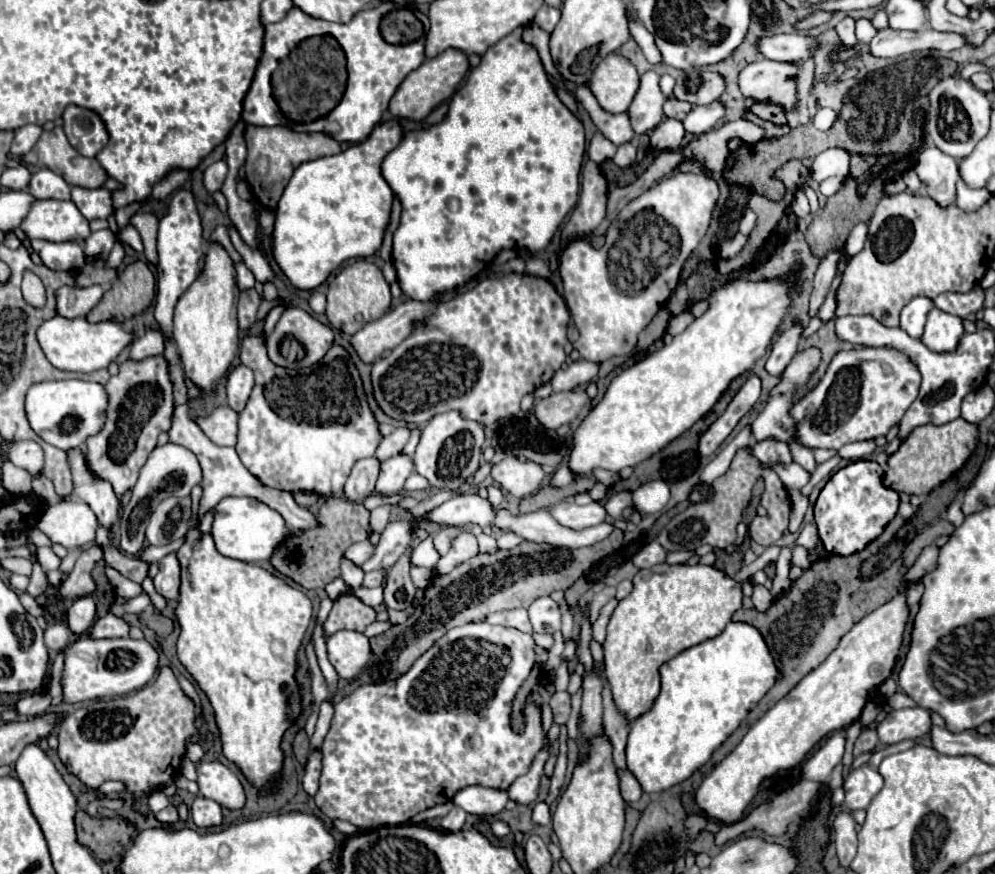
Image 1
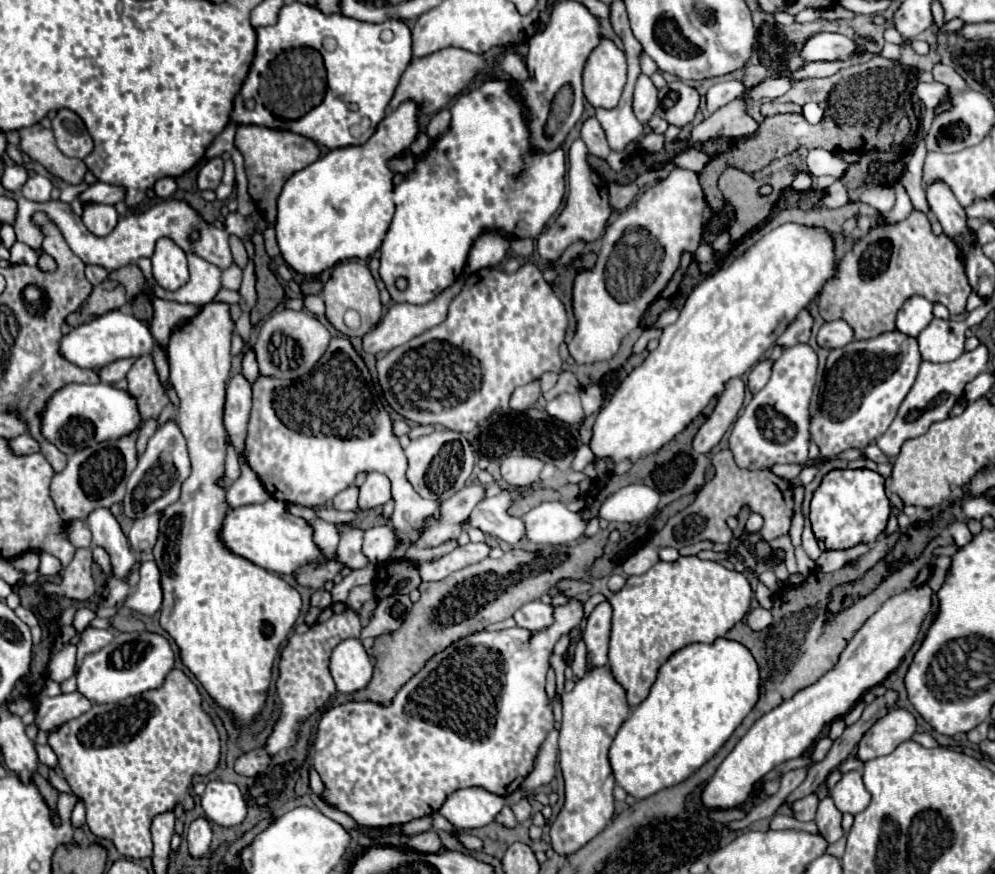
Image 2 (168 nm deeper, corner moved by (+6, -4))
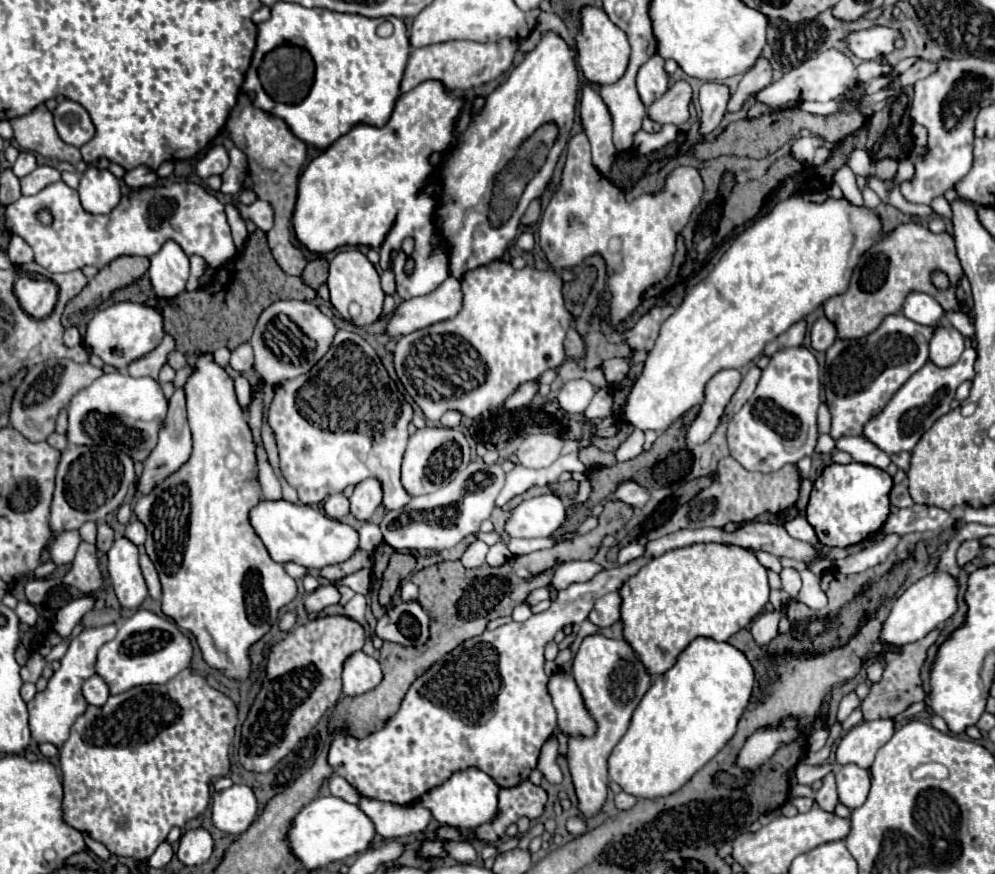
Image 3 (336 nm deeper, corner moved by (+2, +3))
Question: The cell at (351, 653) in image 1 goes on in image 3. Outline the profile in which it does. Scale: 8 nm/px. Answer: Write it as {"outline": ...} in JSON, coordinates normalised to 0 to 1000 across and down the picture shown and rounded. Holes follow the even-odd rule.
{"outline":[[[360,745],[346,759],[344,779],[346,779],[346,795],[356,797],[370,793],[384,779],[382,759],[376,752],[370,752],[364,745]]]}

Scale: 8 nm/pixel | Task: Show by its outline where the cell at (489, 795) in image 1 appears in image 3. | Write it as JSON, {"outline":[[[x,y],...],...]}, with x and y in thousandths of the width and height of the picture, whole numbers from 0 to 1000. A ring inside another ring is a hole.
{"outline":[[[472,878],[472,880],[464,880],[464,882],[454,884],[454,889],[448,896],[428,905],[418,916],[418,921],[430,926],[434,930],[434,935],[444,944],[462,946],[462,949],[476,949],[484,942],[490,942],[498,932],[498,928],[501,928],[501,898],[486,882]]]}

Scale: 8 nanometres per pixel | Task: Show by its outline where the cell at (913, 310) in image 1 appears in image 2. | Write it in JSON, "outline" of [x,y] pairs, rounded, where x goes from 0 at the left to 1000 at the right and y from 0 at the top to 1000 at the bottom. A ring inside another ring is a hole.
{"outline":[[[917,339],[903,355],[901,378],[911,384],[923,384],[937,366],[937,346],[927,339]]]}

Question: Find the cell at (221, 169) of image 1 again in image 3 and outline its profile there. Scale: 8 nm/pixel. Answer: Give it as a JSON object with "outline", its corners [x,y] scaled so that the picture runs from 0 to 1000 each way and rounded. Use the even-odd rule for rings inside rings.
{"outline":[[[215,166],[197,186],[197,198],[203,205],[209,205],[211,200],[223,200],[227,196],[227,191],[229,191],[229,173],[223,166]]]}

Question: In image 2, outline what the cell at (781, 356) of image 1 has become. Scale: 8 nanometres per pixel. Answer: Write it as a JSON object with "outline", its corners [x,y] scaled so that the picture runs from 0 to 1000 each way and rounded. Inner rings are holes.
{"outline":[[[772,410],[772,412],[766,412],[766,414],[762,414],[758,419],[758,423],[752,430],[752,444],[756,449],[762,449],[762,446],[766,446],[770,442],[770,437],[774,435],[774,421],[776,421],[776,416],[778,414]]]}

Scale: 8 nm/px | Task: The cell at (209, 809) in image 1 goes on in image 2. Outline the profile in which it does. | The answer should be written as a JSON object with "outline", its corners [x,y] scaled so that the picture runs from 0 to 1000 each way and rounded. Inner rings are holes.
{"outline":[[[197,936],[191,947],[189,947],[189,970],[193,979],[205,979],[211,970],[211,961],[213,961],[213,950],[211,950],[211,941],[207,936]]]}

